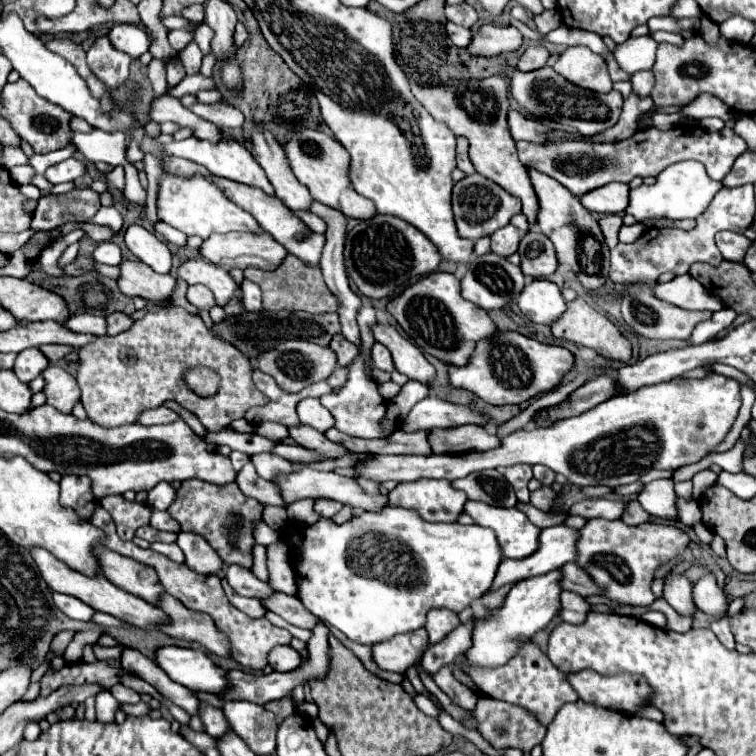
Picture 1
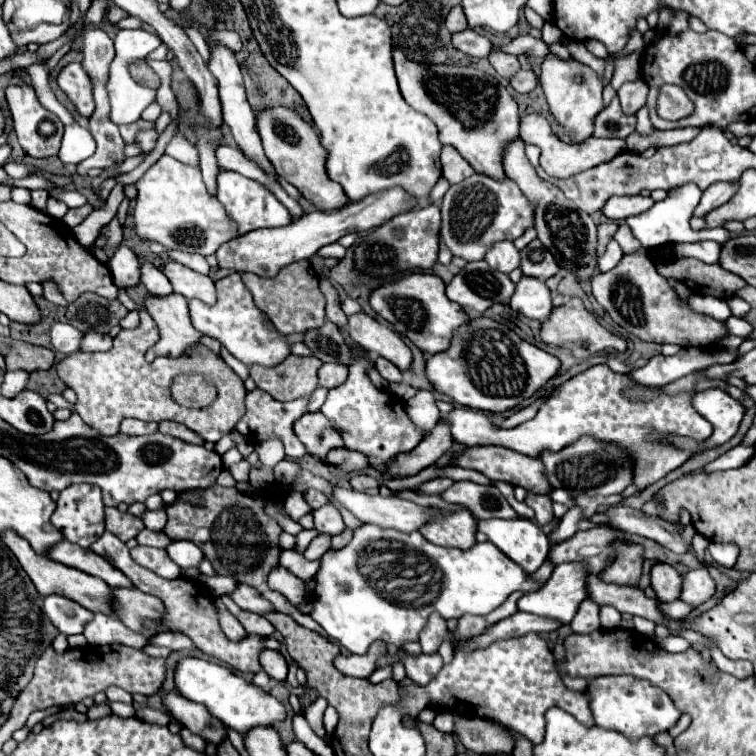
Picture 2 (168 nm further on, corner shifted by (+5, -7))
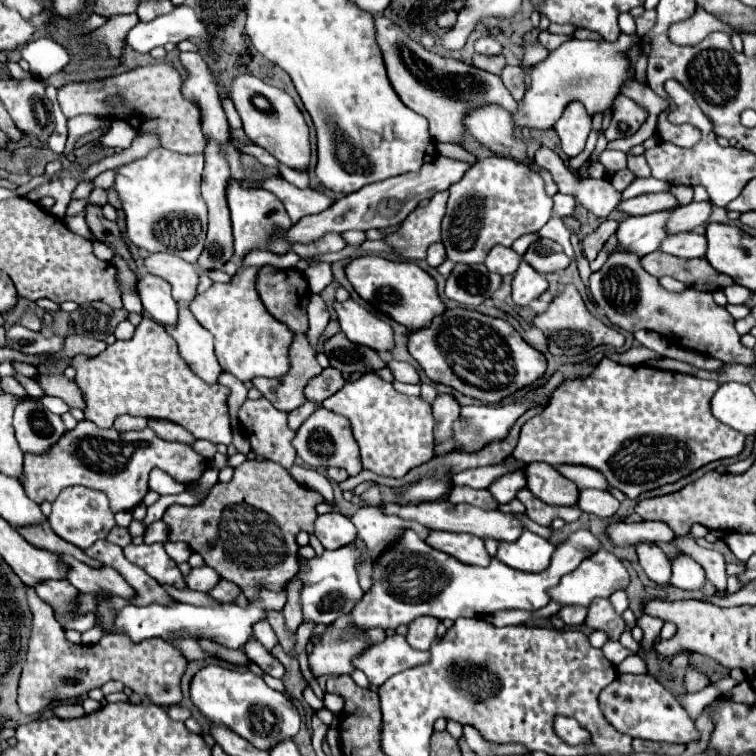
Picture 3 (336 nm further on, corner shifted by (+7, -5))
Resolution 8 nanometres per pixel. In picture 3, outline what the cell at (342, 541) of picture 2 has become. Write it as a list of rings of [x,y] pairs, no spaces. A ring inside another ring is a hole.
[[[302,622],[297,630],[297,642],[295,652],[296,654],[300,654],[302,651],[305,650],[307,643],[311,637],[311,633],[315,628],[315,624],[312,622]]]

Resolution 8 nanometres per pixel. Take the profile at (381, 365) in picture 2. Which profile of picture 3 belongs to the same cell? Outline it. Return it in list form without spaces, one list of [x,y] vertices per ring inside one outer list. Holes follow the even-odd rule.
[[[390,360],[388,368],[394,372],[394,378],[398,382],[406,382],[406,384],[420,384],[420,374],[416,372],[414,366],[410,366],[408,362],[398,362],[398,360]]]

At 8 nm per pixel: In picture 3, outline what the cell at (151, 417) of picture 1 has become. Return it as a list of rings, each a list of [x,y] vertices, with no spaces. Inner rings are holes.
[[[120,416],[114,422],[114,428],[120,432],[128,432],[128,430],[142,430],[146,428],[146,420],[144,418],[136,418],[136,416]]]

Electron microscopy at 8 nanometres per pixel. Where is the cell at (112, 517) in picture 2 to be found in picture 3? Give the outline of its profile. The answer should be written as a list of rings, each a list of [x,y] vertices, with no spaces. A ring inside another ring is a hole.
[[[114,526],[114,528],[110,530],[110,534],[106,536],[106,540],[112,542],[112,544],[118,544],[120,548],[124,548],[124,546],[128,546],[128,544],[132,542],[128,530],[126,530],[126,528],[120,528],[120,526]]]

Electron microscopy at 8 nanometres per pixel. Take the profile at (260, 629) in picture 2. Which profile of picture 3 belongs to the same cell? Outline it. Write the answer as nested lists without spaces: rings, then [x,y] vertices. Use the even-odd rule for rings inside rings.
[[[258,622],[254,626],[254,636],[260,640],[260,644],[266,648],[266,650],[272,650],[276,644],[278,644],[278,638],[274,634],[274,630],[270,628],[268,622]]]

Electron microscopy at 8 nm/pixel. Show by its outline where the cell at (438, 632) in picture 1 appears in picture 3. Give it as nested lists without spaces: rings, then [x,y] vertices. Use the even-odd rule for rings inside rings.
[[[420,616],[420,618],[412,620],[412,624],[408,626],[408,634],[406,634],[408,644],[416,650],[428,650],[436,638],[438,622],[440,620],[432,618],[432,616]]]

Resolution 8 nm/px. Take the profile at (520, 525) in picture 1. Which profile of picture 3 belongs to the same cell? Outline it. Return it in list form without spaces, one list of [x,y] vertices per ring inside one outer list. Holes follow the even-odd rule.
[[[524,530],[516,542],[500,542],[496,558],[514,570],[542,572],[550,566],[550,556],[554,550],[556,546],[552,546],[548,540],[536,536],[530,530]]]

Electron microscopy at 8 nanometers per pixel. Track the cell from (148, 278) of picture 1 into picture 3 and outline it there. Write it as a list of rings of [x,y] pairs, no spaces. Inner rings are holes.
[[[186,306],[180,308],[178,326],[168,328],[168,332],[178,342],[180,356],[188,362],[192,372],[200,376],[206,384],[216,384],[218,376],[222,374],[222,368],[214,354],[212,334],[198,324],[198,320]]]

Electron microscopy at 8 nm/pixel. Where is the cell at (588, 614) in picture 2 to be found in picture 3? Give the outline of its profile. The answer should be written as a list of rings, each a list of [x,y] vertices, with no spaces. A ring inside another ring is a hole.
[[[608,598],[592,600],[592,604],[588,608],[586,626],[594,628],[594,630],[604,630],[608,634],[608,640],[618,640],[626,628],[622,616],[616,614],[616,610]]]

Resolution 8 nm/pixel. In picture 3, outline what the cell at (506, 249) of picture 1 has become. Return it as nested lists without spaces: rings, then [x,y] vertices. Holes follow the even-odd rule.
[[[494,246],[484,260],[484,266],[490,272],[496,272],[500,276],[514,274],[518,264],[520,264],[520,256],[512,248],[506,248],[506,246]]]

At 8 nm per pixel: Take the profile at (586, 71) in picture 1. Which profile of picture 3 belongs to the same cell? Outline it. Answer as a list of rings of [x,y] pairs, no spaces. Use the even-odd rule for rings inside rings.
[[[572,102],[566,106],[566,110],[564,110],[562,118],[556,122],[554,130],[560,138],[562,152],[568,158],[574,158],[586,146],[586,138],[592,130],[592,118],[588,118],[588,114],[580,102]]]

